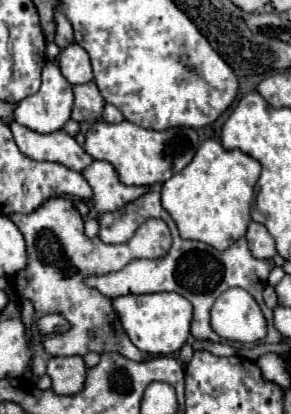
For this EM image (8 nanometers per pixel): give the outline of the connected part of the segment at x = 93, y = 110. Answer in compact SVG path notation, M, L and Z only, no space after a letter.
M95 81L83 83L83 85L75 85L73 87L73 95L75 95L75 103L73 103L73 111L71 111L71 119L83 123L93 123L101 117L103 111L103 97L95 85Z

